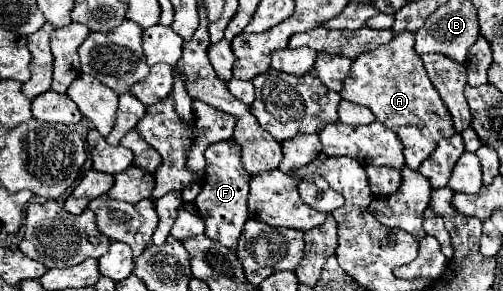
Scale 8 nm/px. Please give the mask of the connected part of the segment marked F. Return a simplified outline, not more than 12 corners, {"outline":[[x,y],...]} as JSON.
{"outline":[[241,146],[205,150],[195,206],[205,234],[235,250],[249,218]]}

